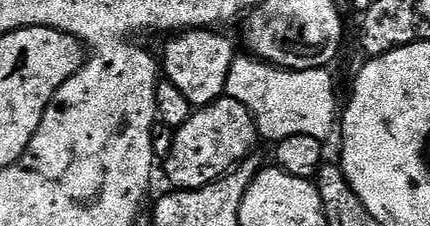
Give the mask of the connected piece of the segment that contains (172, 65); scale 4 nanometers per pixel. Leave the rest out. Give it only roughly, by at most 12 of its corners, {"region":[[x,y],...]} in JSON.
{"region":[[222,31],[177,32],[161,55],[166,83],[192,109],[228,91],[237,49]]}

